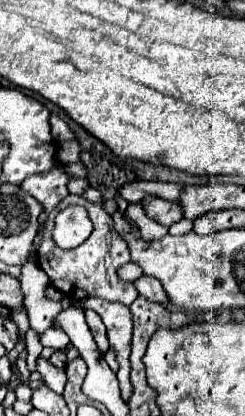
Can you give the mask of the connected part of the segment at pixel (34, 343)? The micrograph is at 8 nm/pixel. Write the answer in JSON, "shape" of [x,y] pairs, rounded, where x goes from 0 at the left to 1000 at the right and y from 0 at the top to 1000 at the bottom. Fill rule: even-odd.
{"shape":[[[118,791],[106,803],[106,839],[114,856],[106,861],[110,882],[122,894],[147,892],[151,863],[176,839],[163,815],[139,793]]]}

